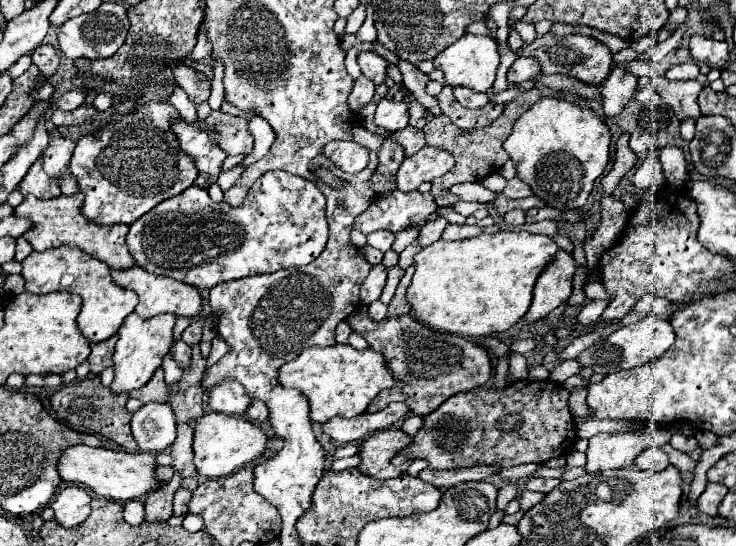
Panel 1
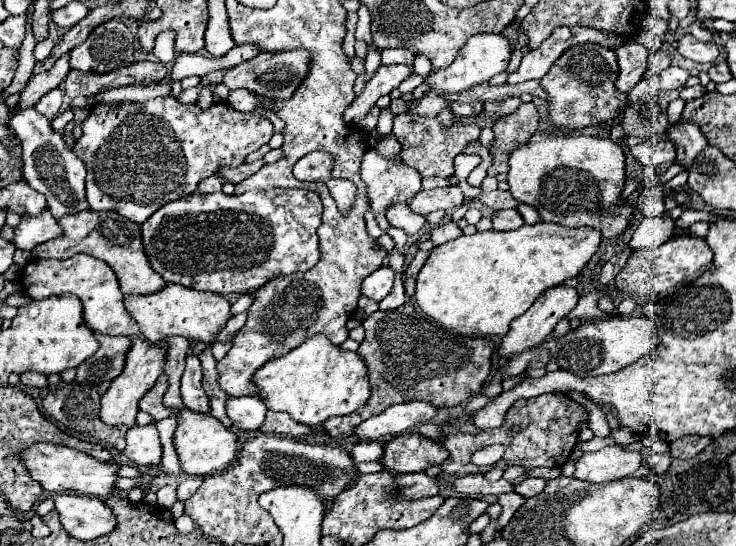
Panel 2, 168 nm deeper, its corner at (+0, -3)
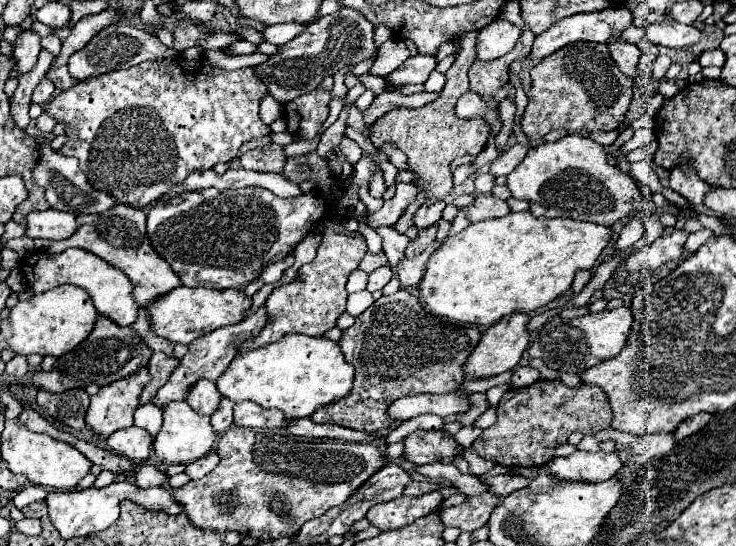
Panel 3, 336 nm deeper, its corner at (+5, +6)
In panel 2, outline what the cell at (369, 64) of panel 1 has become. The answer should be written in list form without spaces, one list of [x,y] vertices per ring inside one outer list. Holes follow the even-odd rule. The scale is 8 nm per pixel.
[[[390,64],[390,66],[380,66],[374,76],[366,82],[366,88],[362,92],[362,96],[358,100],[352,102],[352,108],[348,108],[344,112],[344,120],[346,124],[358,124],[358,120],[362,116],[368,114],[368,110],[376,104],[376,100],[384,94],[390,94],[394,88],[400,86],[400,82],[414,72],[412,66],[404,66],[404,64]]]

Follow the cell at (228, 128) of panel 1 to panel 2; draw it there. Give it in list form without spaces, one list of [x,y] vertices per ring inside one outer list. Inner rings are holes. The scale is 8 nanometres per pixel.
[[[162,96],[144,104],[96,104],[92,114],[82,122],[82,138],[76,140],[72,150],[88,170],[86,200],[90,208],[112,210],[136,224],[144,224],[164,204],[192,194],[198,182],[216,174],[220,166],[240,166],[250,152],[268,144],[272,134],[272,124],[264,116],[236,112],[226,102],[212,104],[208,112],[202,112],[196,104],[180,104],[172,96]]]

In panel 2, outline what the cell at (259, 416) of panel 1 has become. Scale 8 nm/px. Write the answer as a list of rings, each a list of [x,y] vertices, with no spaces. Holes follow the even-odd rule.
[[[272,410],[266,412],[266,418],[260,430],[272,432],[272,434],[290,434],[290,436],[302,436],[312,432],[308,426],[292,420],[292,416],[288,416],[286,412],[272,412]]]

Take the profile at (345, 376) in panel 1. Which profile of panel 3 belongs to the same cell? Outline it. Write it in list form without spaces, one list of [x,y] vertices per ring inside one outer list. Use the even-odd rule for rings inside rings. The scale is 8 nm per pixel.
[[[285,335],[283,339],[237,355],[215,381],[217,391],[233,403],[253,401],[261,407],[281,409],[291,419],[309,417],[311,411],[343,399],[353,387],[355,369],[343,359],[335,341],[325,337]]]

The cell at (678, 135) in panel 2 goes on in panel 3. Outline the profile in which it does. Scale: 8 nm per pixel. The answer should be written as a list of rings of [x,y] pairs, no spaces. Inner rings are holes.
[[[685,159],[679,167],[675,167],[671,171],[669,177],[669,187],[673,191],[677,191],[679,195],[683,195],[691,205],[699,205],[703,203],[703,195],[711,189],[707,183],[703,183],[699,179],[699,175],[689,167],[689,161]]]

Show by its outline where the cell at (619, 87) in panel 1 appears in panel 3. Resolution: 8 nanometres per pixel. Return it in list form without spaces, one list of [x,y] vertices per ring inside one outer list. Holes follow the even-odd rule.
[[[613,41],[609,43],[609,53],[613,57],[613,61],[617,63],[617,67],[631,79],[637,77],[637,63],[639,63],[639,47],[633,43],[619,43]]]

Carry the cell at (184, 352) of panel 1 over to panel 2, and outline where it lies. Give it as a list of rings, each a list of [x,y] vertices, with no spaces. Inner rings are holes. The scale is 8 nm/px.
[[[190,354],[186,356],[186,368],[182,374],[182,400],[194,412],[208,412],[208,396],[202,390],[202,370],[200,360]]]

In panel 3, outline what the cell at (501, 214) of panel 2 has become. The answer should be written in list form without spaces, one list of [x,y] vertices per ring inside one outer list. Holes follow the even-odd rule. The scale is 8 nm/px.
[[[477,195],[473,205],[461,207],[461,211],[465,213],[465,217],[475,223],[475,221],[483,221],[483,219],[495,219],[495,217],[505,217],[511,209],[505,201],[493,197],[493,195]]]

